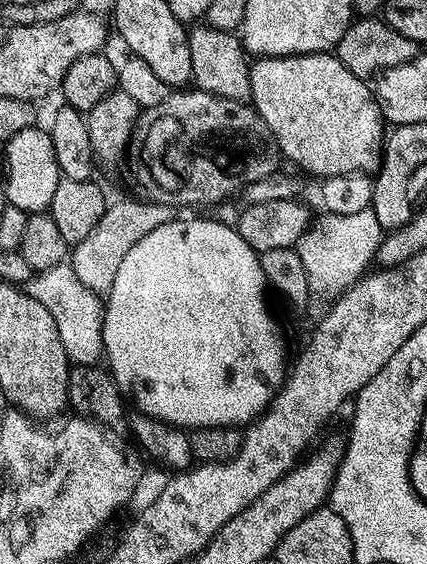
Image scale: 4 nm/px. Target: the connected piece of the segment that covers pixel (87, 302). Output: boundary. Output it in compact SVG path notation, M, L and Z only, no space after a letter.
M65 261L54 265L54 269L35 272L30 281L22 286L27 295L34 297L34 301L46 305L50 317L54 317L54 325L58 325L58 337L62 337L69 364L90 367L101 362L104 353L102 325L105 308L101 296L75 275L71 262Z

